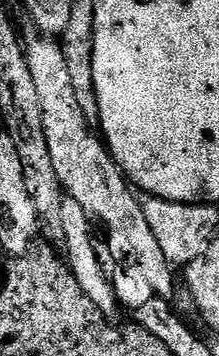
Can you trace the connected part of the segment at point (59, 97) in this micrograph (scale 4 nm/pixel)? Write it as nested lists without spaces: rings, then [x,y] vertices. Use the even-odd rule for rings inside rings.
[[[35,29],[25,30],[22,35],[26,61],[30,65],[30,74],[38,92],[38,102],[42,109],[42,130],[46,132],[46,146],[50,149],[50,161],[54,165],[54,173],[58,173],[58,181],[64,189],[65,196],[82,205],[88,214],[89,220],[104,226],[108,234],[108,251],[112,254],[114,262],[120,266],[120,271],[140,291],[146,291],[149,296],[172,297],[178,287],[178,279],[174,274],[172,264],[162,257],[162,249],[150,230],[146,221],[143,202],[132,196],[133,188],[130,186],[125,174],[112,158],[103,138],[93,128],[88,126],[86,117],[82,117],[82,109],[74,97],[74,89],[70,82],[70,72],[66,69],[66,57],[62,57],[62,49],[55,38],[42,35]]]

